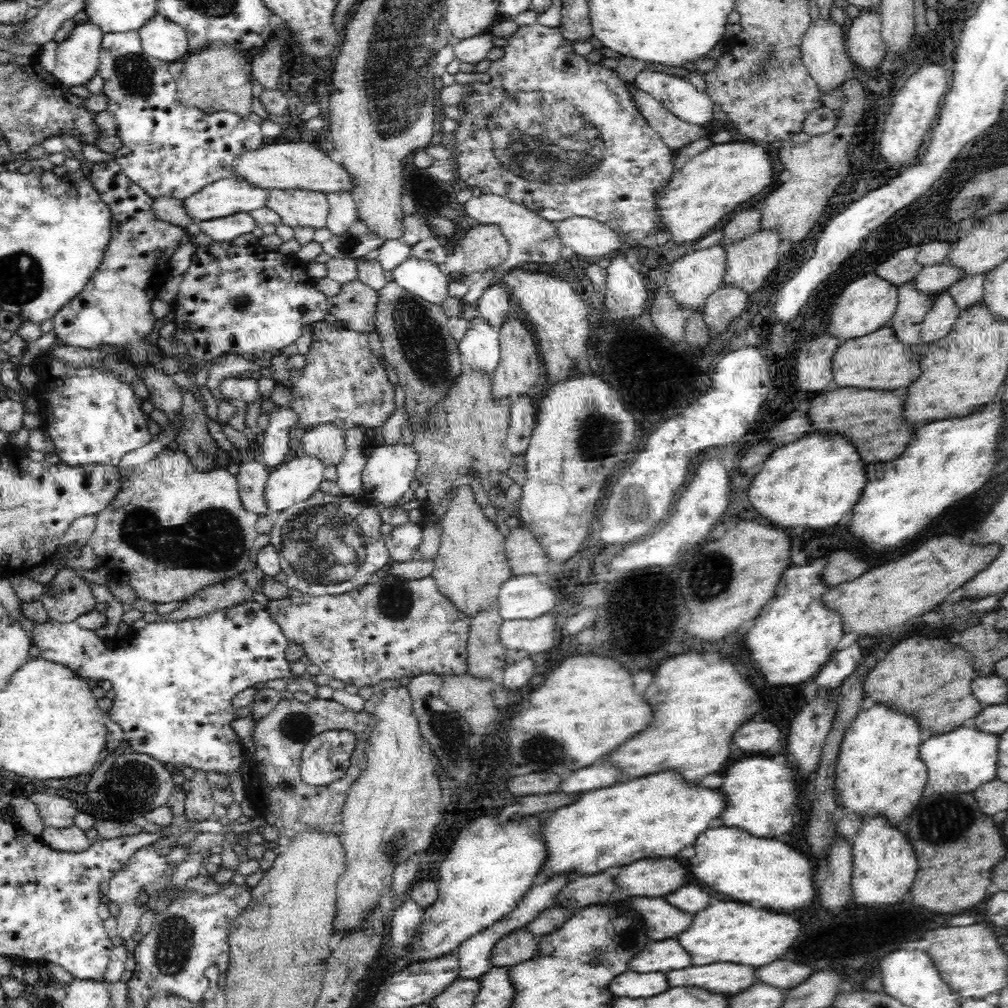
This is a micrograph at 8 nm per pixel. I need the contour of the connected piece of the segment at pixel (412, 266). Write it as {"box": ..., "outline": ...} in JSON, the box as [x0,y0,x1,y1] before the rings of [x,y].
{"box":[393,259,450,306],"outline":[[[423,259],[402,262],[394,268],[393,280],[404,290],[441,306],[448,296],[450,277],[446,276],[435,263]]]}

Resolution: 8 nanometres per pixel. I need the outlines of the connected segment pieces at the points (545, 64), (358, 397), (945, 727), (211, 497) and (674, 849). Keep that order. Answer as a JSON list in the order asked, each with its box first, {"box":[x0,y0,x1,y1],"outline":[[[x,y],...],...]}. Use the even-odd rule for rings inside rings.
[{"box":[452,23,675,236],"outline":[[[539,23],[533,26],[522,26],[510,38],[510,44],[504,50],[506,50],[504,58],[492,61],[490,70],[486,71],[492,80],[488,84],[473,81],[470,86],[474,92],[462,102],[470,112],[460,120],[460,126],[452,138],[452,148],[456,154],[454,160],[458,160],[460,178],[466,184],[470,184],[470,188],[476,186],[484,194],[508,197],[512,202],[536,211],[538,215],[553,223],[566,220],[570,216],[585,216],[607,224],[623,236],[630,232],[644,232],[644,234],[654,232],[657,224],[656,208],[654,208],[656,190],[660,190],[668,182],[668,178],[672,178],[672,172],[675,169],[675,166],[672,166],[674,154],[667,143],[660,138],[656,129],[650,127],[638,111],[632,93],[628,89],[628,83],[620,79],[614,69],[604,68],[600,64],[588,64],[584,56],[578,56],[575,53],[573,43],[564,38],[558,27],[542,26]]]},{"box":[284,320,396,432],"outline":[[[339,320],[314,322],[311,329],[313,340],[305,354],[306,364],[298,370],[288,370],[288,386],[284,385],[294,393],[290,408],[300,419],[292,429],[310,430],[324,423],[332,423],[344,432],[355,426],[382,426],[396,410],[394,386],[381,359],[372,352],[368,335],[346,328]]]},{"box":[864,636,983,735],"outline":[[[912,636],[894,646],[894,650],[890,650],[888,656],[876,664],[876,668],[864,680],[864,690],[868,698],[874,698],[878,703],[890,702],[890,709],[892,704],[896,704],[896,712],[914,717],[925,735],[937,735],[967,724],[968,719],[974,718],[983,709],[980,701],[972,696],[970,687],[976,677],[976,671],[972,668],[972,656],[960,648],[960,645],[950,643],[946,638]]]},{"box":[89,448,259,604],"outline":[[[164,448],[156,458],[149,460],[142,467],[133,469],[133,472],[126,477],[121,477],[121,488],[117,492],[116,497],[110,502],[110,505],[104,510],[100,510],[96,514],[97,524],[94,527],[93,534],[89,537],[89,542],[96,555],[100,559],[102,565],[108,564],[110,576],[118,581],[125,581],[133,590],[134,593],[142,600],[152,603],[168,604],[170,602],[184,601],[196,595],[202,587],[211,586],[214,582],[222,582],[222,580],[236,578],[241,572],[244,572],[251,564],[251,550],[254,544],[254,539],[259,536],[256,532],[256,524],[259,516],[248,511],[242,503],[242,498],[239,492],[237,478],[230,474],[224,468],[213,468],[208,471],[198,471],[192,465],[192,460],[183,450]],[[164,528],[172,528],[172,540],[160,540]]]},{"box":[539,769,724,880],"outline":[[[676,769],[582,793],[576,802],[555,809],[556,812],[544,820],[542,837],[546,841],[548,856],[544,866],[540,868],[539,880],[562,873],[570,877],[598,874],[642,859],[676,858],[682,850],[692,846],[704,830],[710,828],[710,822],[720,816],[720,810],[724,810],[724,796],[720,796],[718,790],[688,786],[688,782],[684,782],[684,778],[676,774]]]}]

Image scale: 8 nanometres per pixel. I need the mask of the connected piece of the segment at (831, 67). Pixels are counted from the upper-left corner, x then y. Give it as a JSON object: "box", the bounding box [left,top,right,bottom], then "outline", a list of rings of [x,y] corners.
{"box":[801,20,852,94],"outline":[[[816,20],[814,24],[805,30],[801,42],[801,55],[804,65],[808,68],[808,73],[815,79],[819,86],[820,94],[828,94],[844,84],[848,78],[848,72],[852,69],[852,60],[848,57],[845,45],[845,32],[838,24],[832,20]]]}

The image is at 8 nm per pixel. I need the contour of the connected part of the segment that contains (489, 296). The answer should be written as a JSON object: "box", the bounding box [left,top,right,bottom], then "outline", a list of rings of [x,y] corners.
{"box":[477,282,511,326],"outline":[[[500,282],[486,287],[477,302],[479,317],[492,326],[502,326],[510,310],[511,294],[508,291],[509,288]]]}

